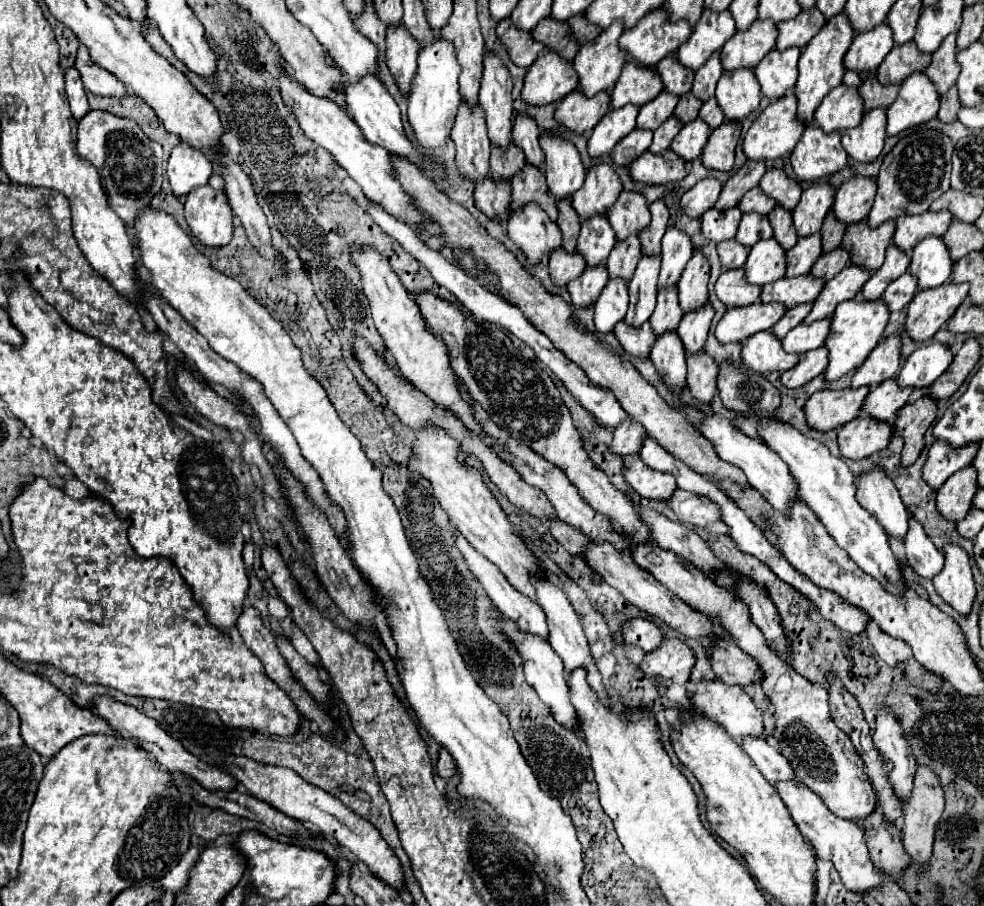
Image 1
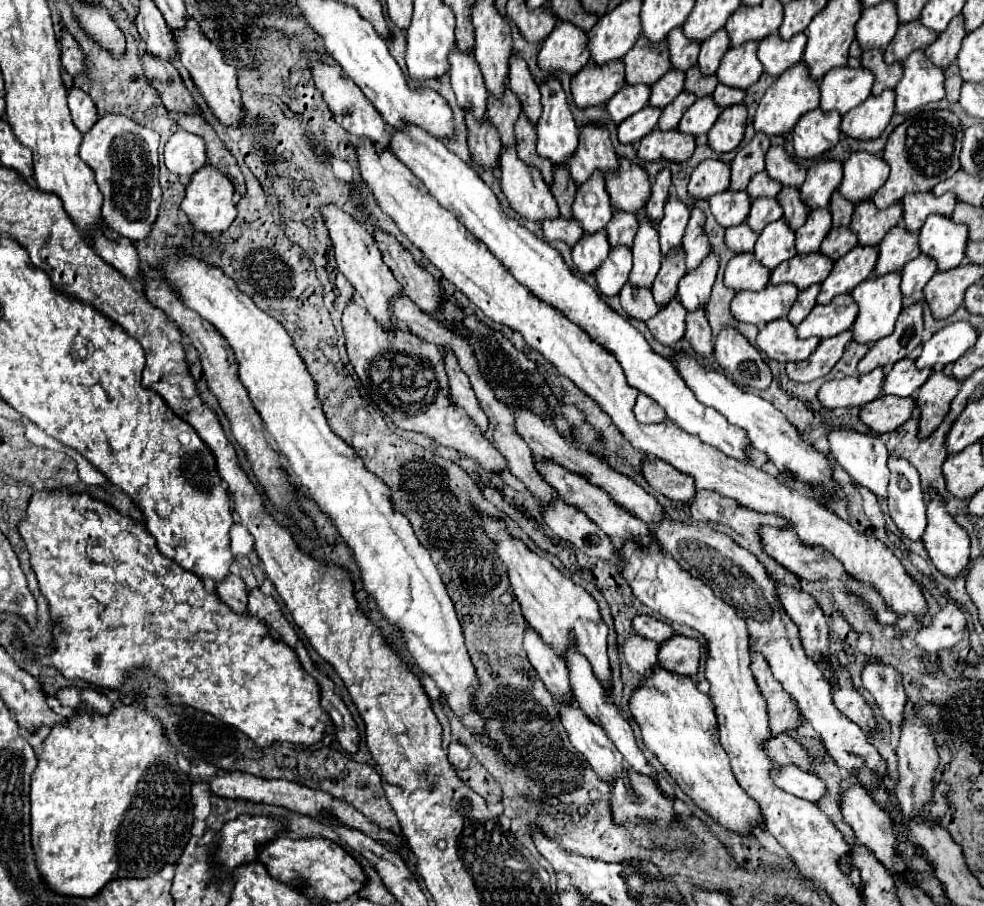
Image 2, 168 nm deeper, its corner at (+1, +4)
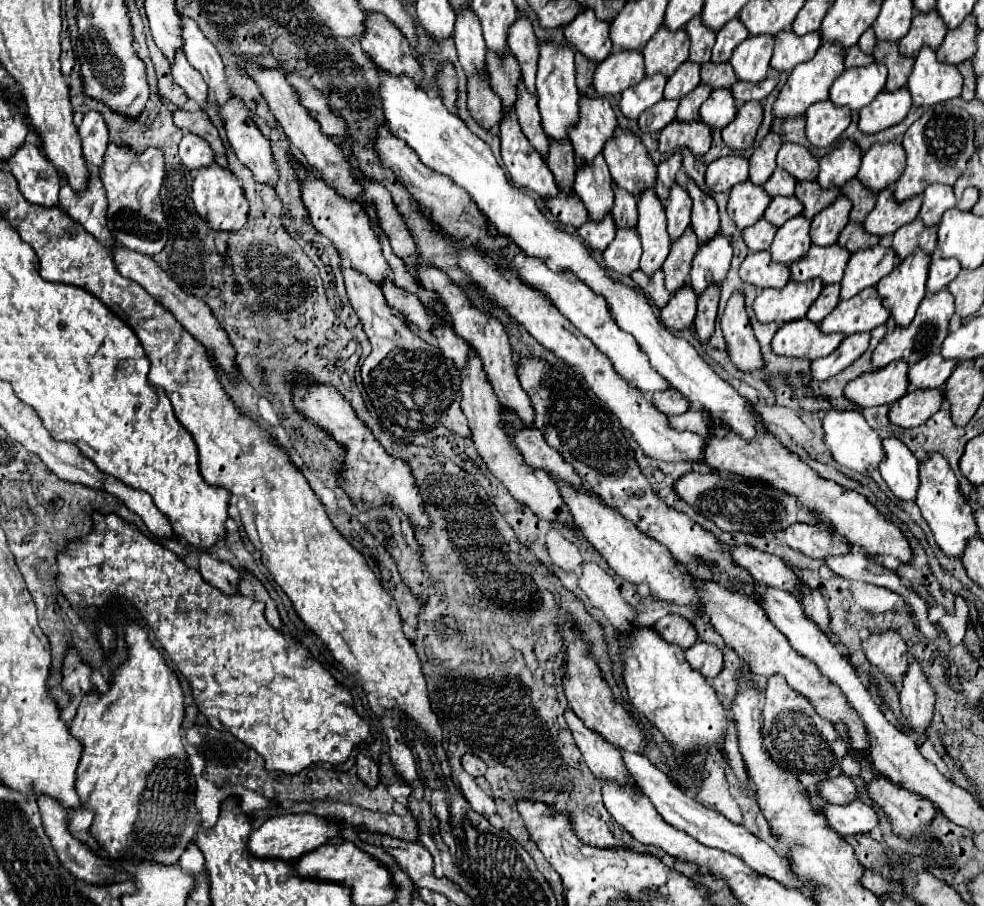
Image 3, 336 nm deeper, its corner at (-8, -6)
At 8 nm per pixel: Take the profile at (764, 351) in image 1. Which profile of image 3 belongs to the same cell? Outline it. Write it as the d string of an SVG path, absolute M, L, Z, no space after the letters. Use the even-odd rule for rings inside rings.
M804 318L778 328L772 338L772 352L778 356L816 360L828 356L842 338L840 334L822 334L816 324Z

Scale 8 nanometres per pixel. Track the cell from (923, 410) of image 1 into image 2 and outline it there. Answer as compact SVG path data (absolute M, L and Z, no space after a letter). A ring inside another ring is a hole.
M935 370L929 380L919 388L917 406L921 408L919 416L919 434L927 438L945 418L951 400L959 392L961 380L953 378L945 370Z

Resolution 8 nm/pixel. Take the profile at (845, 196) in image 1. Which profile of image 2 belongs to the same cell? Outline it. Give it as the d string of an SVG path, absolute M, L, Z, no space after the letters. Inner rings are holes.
M853 152L843 164L843 182L839 192L851 202L869 200L887 180L889 166L881 154Z

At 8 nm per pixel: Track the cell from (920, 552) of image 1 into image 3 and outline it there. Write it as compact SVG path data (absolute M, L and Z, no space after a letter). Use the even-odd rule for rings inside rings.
M894 436L886 438L882 444L886 452L886 460L884 464L880 464L880 474L884 482L888 484L890 492L898 500L916 502L916 494L920 486L918 458L904 444L900 444L900 440L896 440Z

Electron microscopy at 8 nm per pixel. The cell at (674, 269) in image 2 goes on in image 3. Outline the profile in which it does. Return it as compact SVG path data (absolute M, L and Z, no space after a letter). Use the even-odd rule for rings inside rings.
M688 228L688 232L684 232L684 236L676 240L676 244L672 244L668 260L662 268L666 276L666 290L670 294L676 294L680 288L686 286L696 252L698 252L696 234L692 232L692 228Z

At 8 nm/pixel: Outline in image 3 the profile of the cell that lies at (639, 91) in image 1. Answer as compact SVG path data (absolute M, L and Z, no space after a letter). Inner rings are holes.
M662 26L642 50L646 76L662 74L670 78L678 70L678 66L688 60L688 48L690 44L684 30L672 36L672 32L664 32L664 26Z

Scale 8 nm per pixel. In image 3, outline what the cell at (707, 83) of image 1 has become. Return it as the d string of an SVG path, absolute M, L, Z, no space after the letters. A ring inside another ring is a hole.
M738 18L732 20L732 24L726 24L726 26L718 32L710 62L714 62L714 64L728 62L730 56L732 56L732 52L734 52L734 48L736 48L738 44L742 44L746 38L748 38L748 30L744 28L744 24L740 24Z

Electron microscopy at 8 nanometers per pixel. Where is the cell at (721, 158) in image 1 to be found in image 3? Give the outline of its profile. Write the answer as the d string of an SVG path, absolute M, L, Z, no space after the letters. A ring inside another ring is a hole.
M742 104L736 118L722 130L722 140L730 150L748 150L754 144L756 130L762 122L762 104Z

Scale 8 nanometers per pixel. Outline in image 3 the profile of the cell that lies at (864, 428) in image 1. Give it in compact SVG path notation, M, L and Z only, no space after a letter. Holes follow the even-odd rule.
M908 390L906 396L890 406L888 418L900 428L914 428L936 414L942 400L942 390Z

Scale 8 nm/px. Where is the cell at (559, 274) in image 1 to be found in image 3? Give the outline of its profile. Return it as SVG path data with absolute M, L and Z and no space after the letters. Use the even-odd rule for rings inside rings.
M560 192L556 198L548 200L546 204L548 204L548 210L552 212L552 216L556 218L556 222L560 222L562 226L580 228L582 224L588 222L588 212L580 204L580 200L574 192L568 196L564 196L564 192Z

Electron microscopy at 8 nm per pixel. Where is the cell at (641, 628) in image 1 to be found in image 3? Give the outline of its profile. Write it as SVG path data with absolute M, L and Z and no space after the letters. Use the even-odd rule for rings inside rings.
M664 616L656 622L654 630L660 634L662 640L666 640L668 644L676 644L682 650L688 650L698 640L694 626L682 616Z

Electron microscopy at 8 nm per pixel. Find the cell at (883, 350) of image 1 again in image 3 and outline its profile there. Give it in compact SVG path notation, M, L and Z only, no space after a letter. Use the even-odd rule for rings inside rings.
M944 288L932 296L924 296L924 300L918 306L916 318L912 320L912 324L908 328L892 328L892 332L886 334L886 338L878 344L876 352L872 354L872 366L884 368L894 360L904 360L906 364L916 364L922 358L926 358L928 354L934 354L940 350L940 344L944 342L946 334L948 334L948 322L954 314L954 300L950 296L950 292Z

